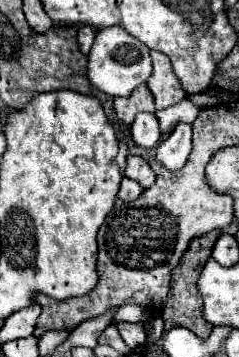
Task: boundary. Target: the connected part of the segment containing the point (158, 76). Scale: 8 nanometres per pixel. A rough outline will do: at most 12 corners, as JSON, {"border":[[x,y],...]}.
{"border":[[151,51],[153,75],[147,85],[155,107],[179,103],[187,95],[171,59]]}

